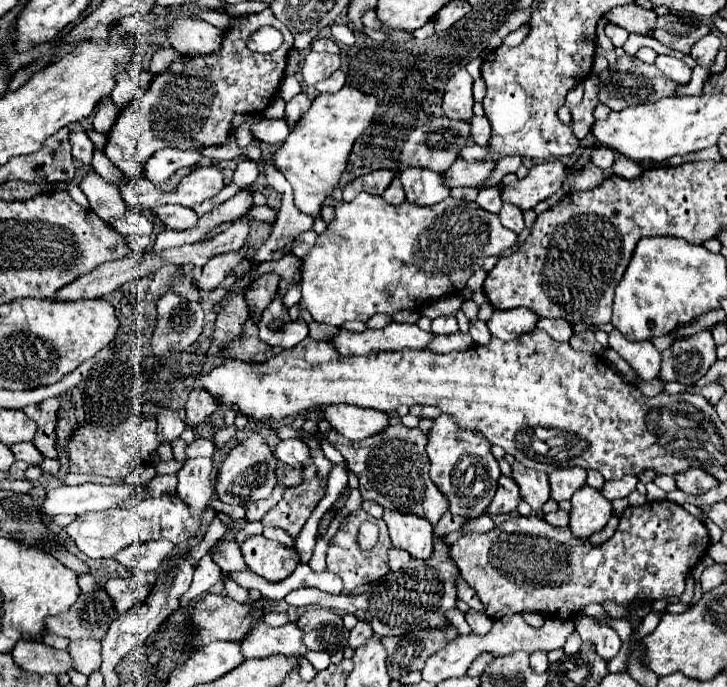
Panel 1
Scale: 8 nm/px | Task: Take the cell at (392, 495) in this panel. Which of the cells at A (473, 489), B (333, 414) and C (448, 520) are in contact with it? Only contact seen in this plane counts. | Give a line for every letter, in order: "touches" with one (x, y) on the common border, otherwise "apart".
A: touches (429, 475)
B: touches (359, 439)
C: touches (440, 517)

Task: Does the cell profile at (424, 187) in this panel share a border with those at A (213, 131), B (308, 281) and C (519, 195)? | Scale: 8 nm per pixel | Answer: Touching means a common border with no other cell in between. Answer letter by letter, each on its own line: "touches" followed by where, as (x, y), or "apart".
A: apart
B: touches (426, 204)
C: apart

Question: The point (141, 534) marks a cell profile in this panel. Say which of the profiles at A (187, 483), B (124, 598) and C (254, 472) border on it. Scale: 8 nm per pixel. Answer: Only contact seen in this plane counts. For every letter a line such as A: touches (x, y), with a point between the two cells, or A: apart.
A: touches (187, 506)
B: apart
C: apart

